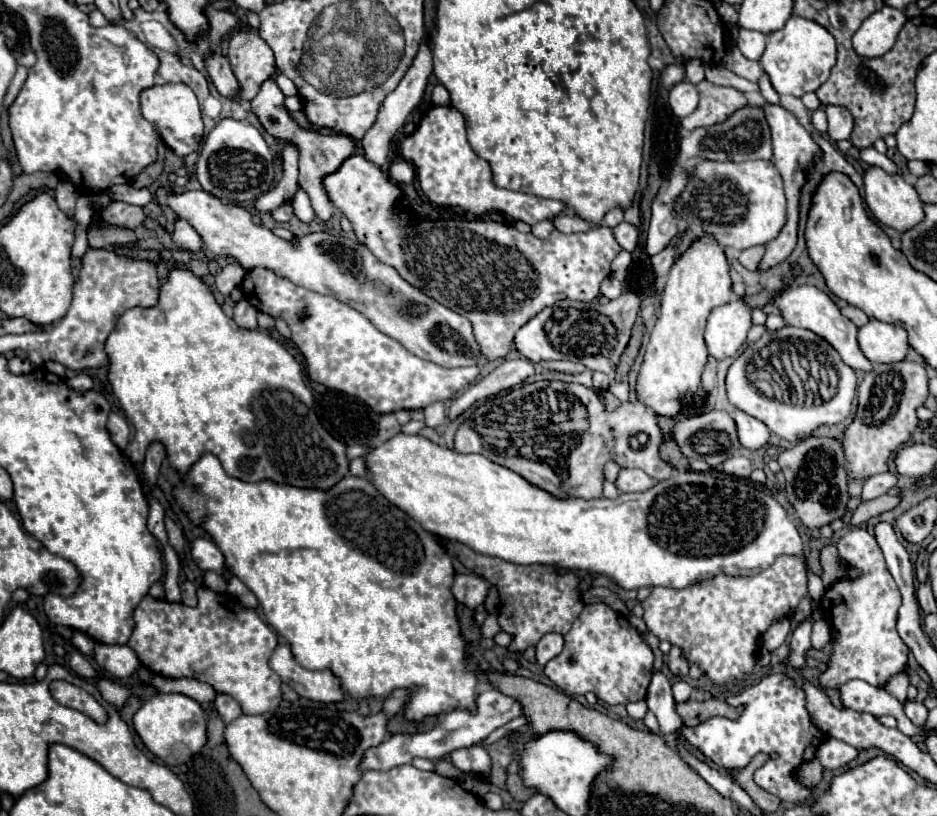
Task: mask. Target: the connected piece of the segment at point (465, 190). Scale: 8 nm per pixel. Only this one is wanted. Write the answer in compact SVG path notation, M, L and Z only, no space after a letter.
M436 105L432 107L420 121L418 129L402 141L402 157L416 165L416 177L420 181L426 197L444 207L462 207L466 213L476 217L488 211L500 211L514 221L524 221L528 225L536 225L542 219L554 219L566 205L554 199L542 199L536 195L500 189L492 183L490 167L484 159L480 159L466 139L466 121L464 115L452 105Z

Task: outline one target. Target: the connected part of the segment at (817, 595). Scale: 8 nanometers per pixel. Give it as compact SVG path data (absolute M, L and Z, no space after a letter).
M808 567L808 587L810 587L812 599L820 601L824 595L824 583L822 583L822 577L818 573L814 573L810 567Z

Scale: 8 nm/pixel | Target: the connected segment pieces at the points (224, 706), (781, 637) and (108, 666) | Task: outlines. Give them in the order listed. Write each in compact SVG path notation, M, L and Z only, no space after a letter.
M220 693L220 695L216 697L214 705L216 705L216 711L218 711L220 719L222 719L226 725L228 725L230 721L234 721L236 717L242 715L242 709L240 709L238 701L232 699L230 695L222 695L222 693Z
M780 619L764 633L761 645L769 651L774 651L786 641L790 628L788 619Z
M96 643L94 659L96 659L96 663L100 667L110 671L114 677L128 677L140 665L140 659L136 657L136 653L130 647L126 647L126 645Z

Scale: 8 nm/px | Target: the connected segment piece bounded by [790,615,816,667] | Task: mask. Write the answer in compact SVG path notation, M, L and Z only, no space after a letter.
M810 615L792 631L792 641L790 641L790 665L792 667L804 665L804 653L810 649L810 633L812 633L814 621L816 619Z

